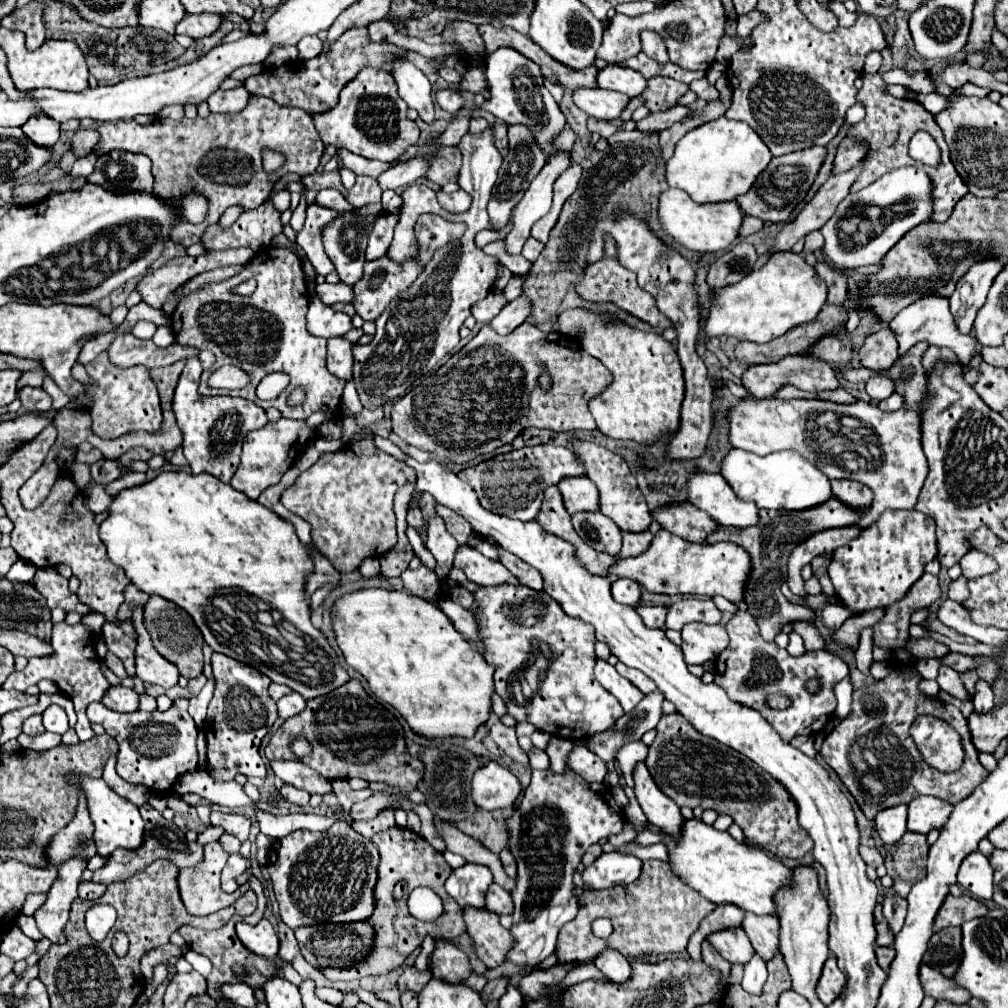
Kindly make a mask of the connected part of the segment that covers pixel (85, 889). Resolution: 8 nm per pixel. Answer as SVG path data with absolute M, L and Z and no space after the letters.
M86 881L79 884L78 896L81 897L81 899L95 901L95 899L99 899L99 897L101 897L105 891L107 891L107 885L93 883L93 881Z

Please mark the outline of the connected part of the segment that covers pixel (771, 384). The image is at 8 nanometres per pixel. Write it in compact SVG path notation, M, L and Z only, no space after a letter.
M791 355L781 359L779 363L765 363L765 365L749 365L745 373L741 375L743 387L755 397L755 399L767 399L773 397L783 385L793 385L801 391L823 391L823 389L837 389L839 381L829 363L821 363L821 359L805 359L805 355Z

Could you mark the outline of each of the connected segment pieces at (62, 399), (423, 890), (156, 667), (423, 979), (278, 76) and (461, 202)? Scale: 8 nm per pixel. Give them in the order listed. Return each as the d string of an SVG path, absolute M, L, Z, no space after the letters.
M45 373L45 381L43 381L43 389L51 395L51 399L53 399L53 407L55 409L63 409L67 403L69 403L69 397L53 383L53 379L51 379L51 375L49 373Z
M417 887L409 895L408 908L421 921L435 921L443 913L439 895L427 887Z
M137 605L133 607L133 617L131 617L133 629L137 631L137 677L145 683L161 685L163 689L171 689L179 681L179 671L173 663L169 663L165 657L161 657L153 643L151 637L143 625L143 607Z
M407 967L407 969L403 971L403 975L399 977L399 981L397 981L399 993L405 993L405 991L419 993L419 991L427 985L429 979L431 979L429 973L421 973L421 971L417 971L415 967Z
M355 27L355 29L345 31L345 35L341 35L337 41L333 41L327 53L323 53L315 59L295 61L295 63L287 63L281 67L265 69L263 73L249 77L245 81L245 87L251 95L269 97L285 107L301 107L313 115L325 113L325 111L335 107L339 93L341 93L341 87L345 87L345 83L349 83L349 79L357 77L361 67L371 65L371 67L381 67L387 73L391 73L389 67L385 67L385 63L383 63L385 53L397 55L399 59L407 57L407 49L401 49L401 47L391 45L391 43L375 43L369 39L367 27Z
M463 189L455 191L455 193L445 193L445 191L439 191L437 193L437 201L443 209L447 209L449 213L463 213L471 207L471 197L469 193L465 193Z

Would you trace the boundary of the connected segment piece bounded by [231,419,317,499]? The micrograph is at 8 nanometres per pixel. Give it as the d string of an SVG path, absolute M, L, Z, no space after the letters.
M279 419L279 421L269 421L265 427L251 431L245 435L243 443L243 453L241 453L241 463L231 479L233 489L245 493L249 499L257 499L267 487L277 485L283 477L283 473L293 465L295 457L299 451L317 437L317 429L309 427L305 421L291 421L291 419Z

